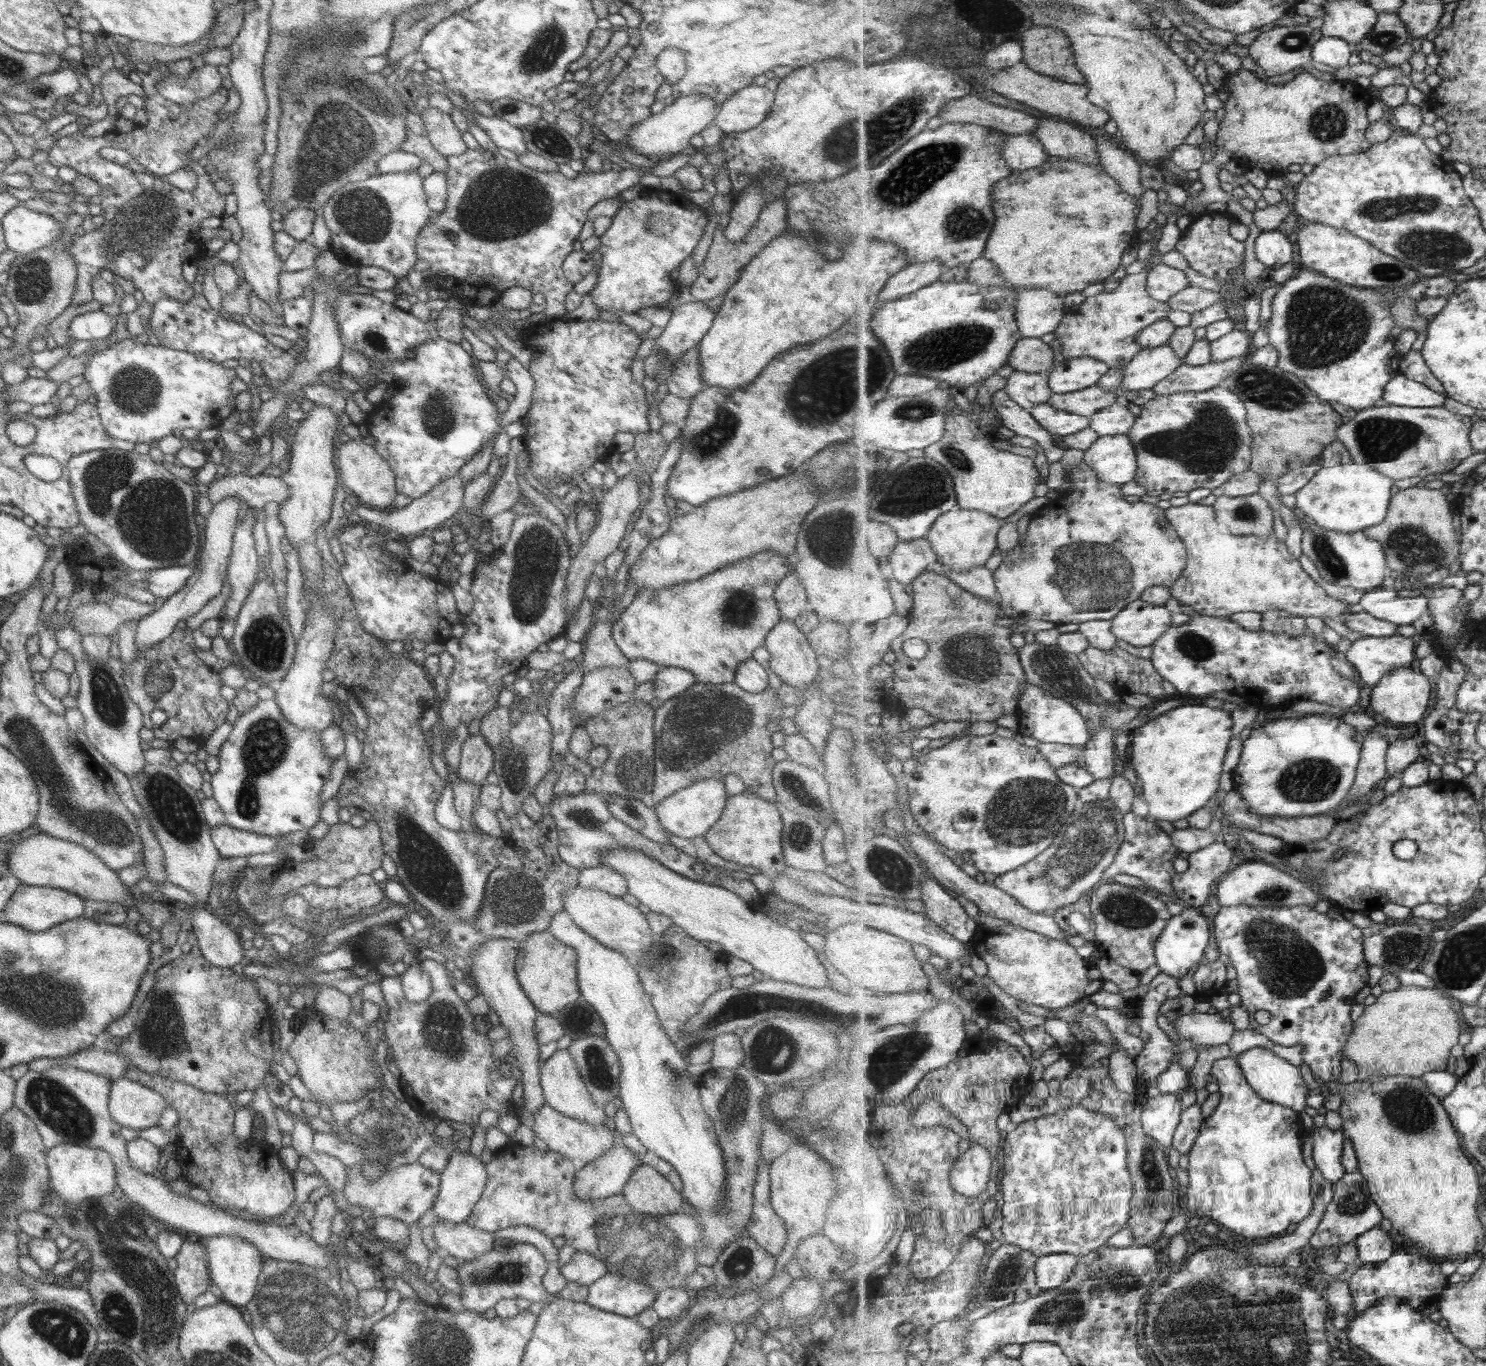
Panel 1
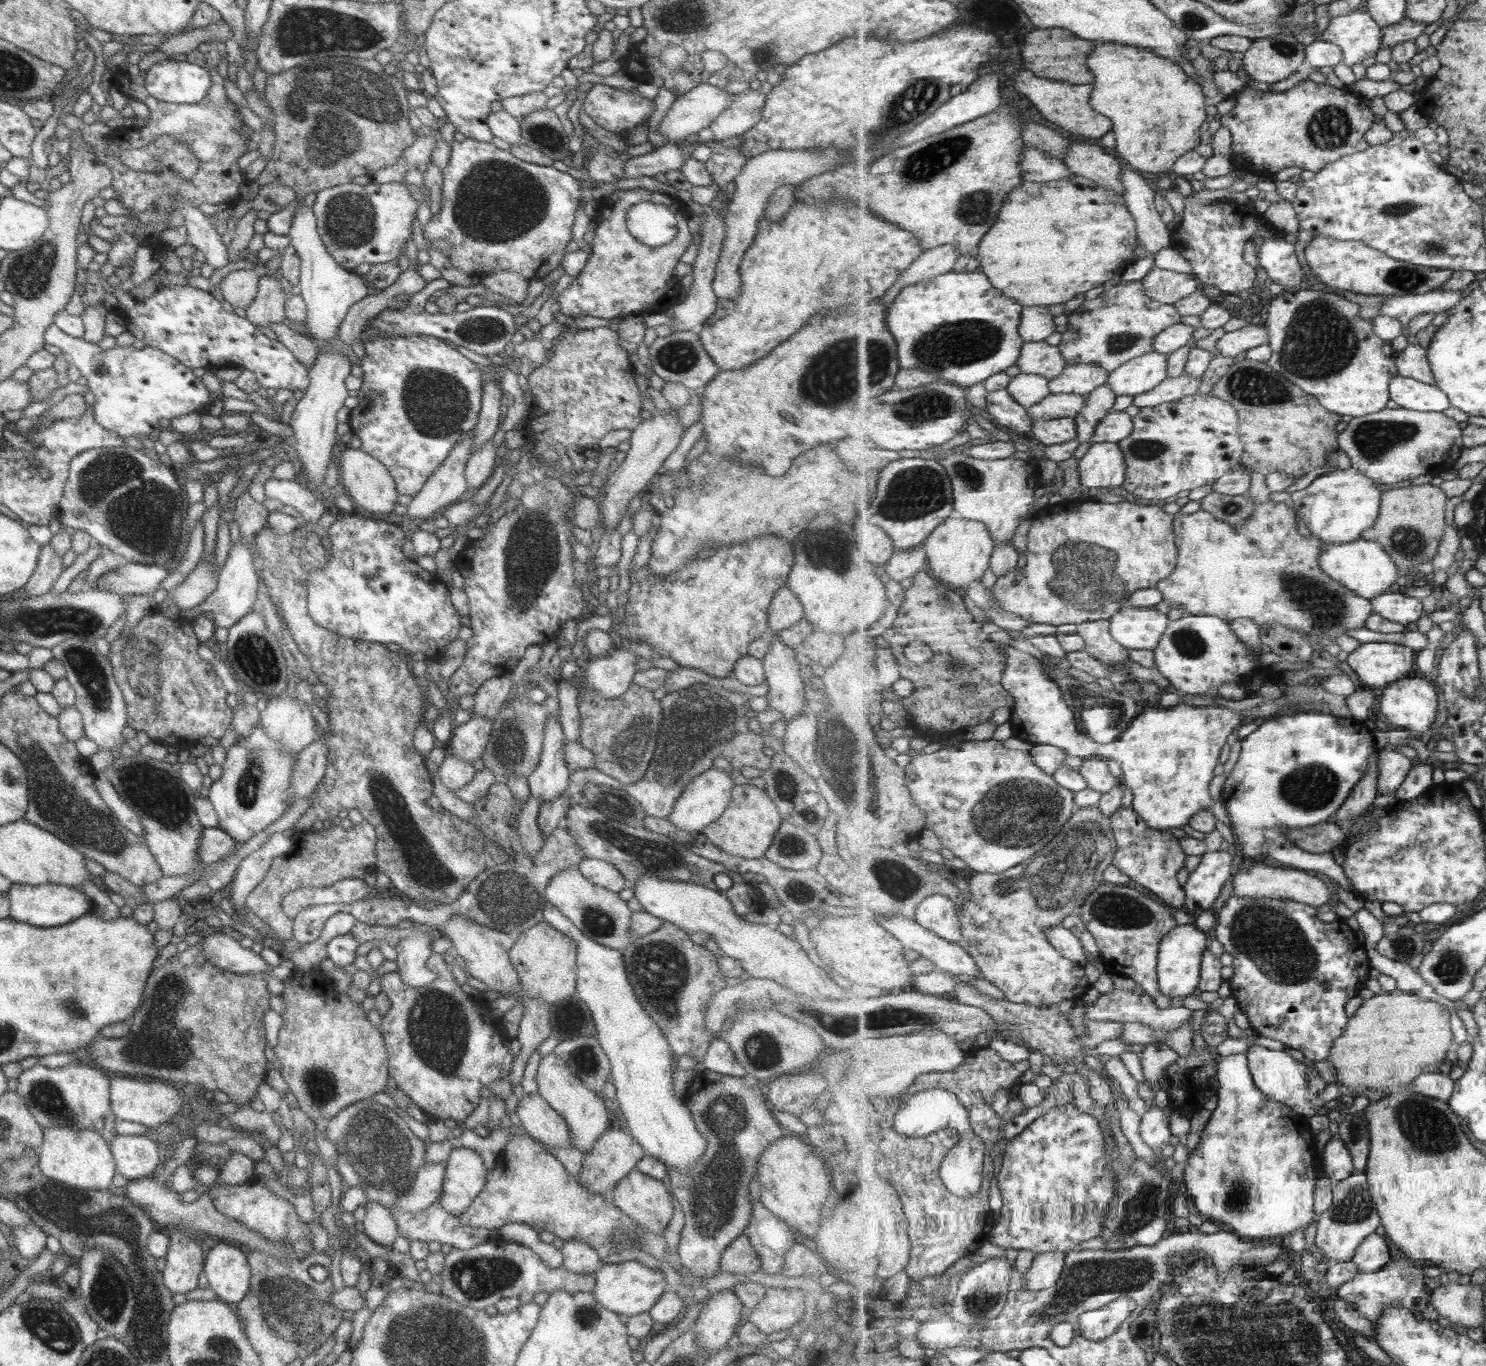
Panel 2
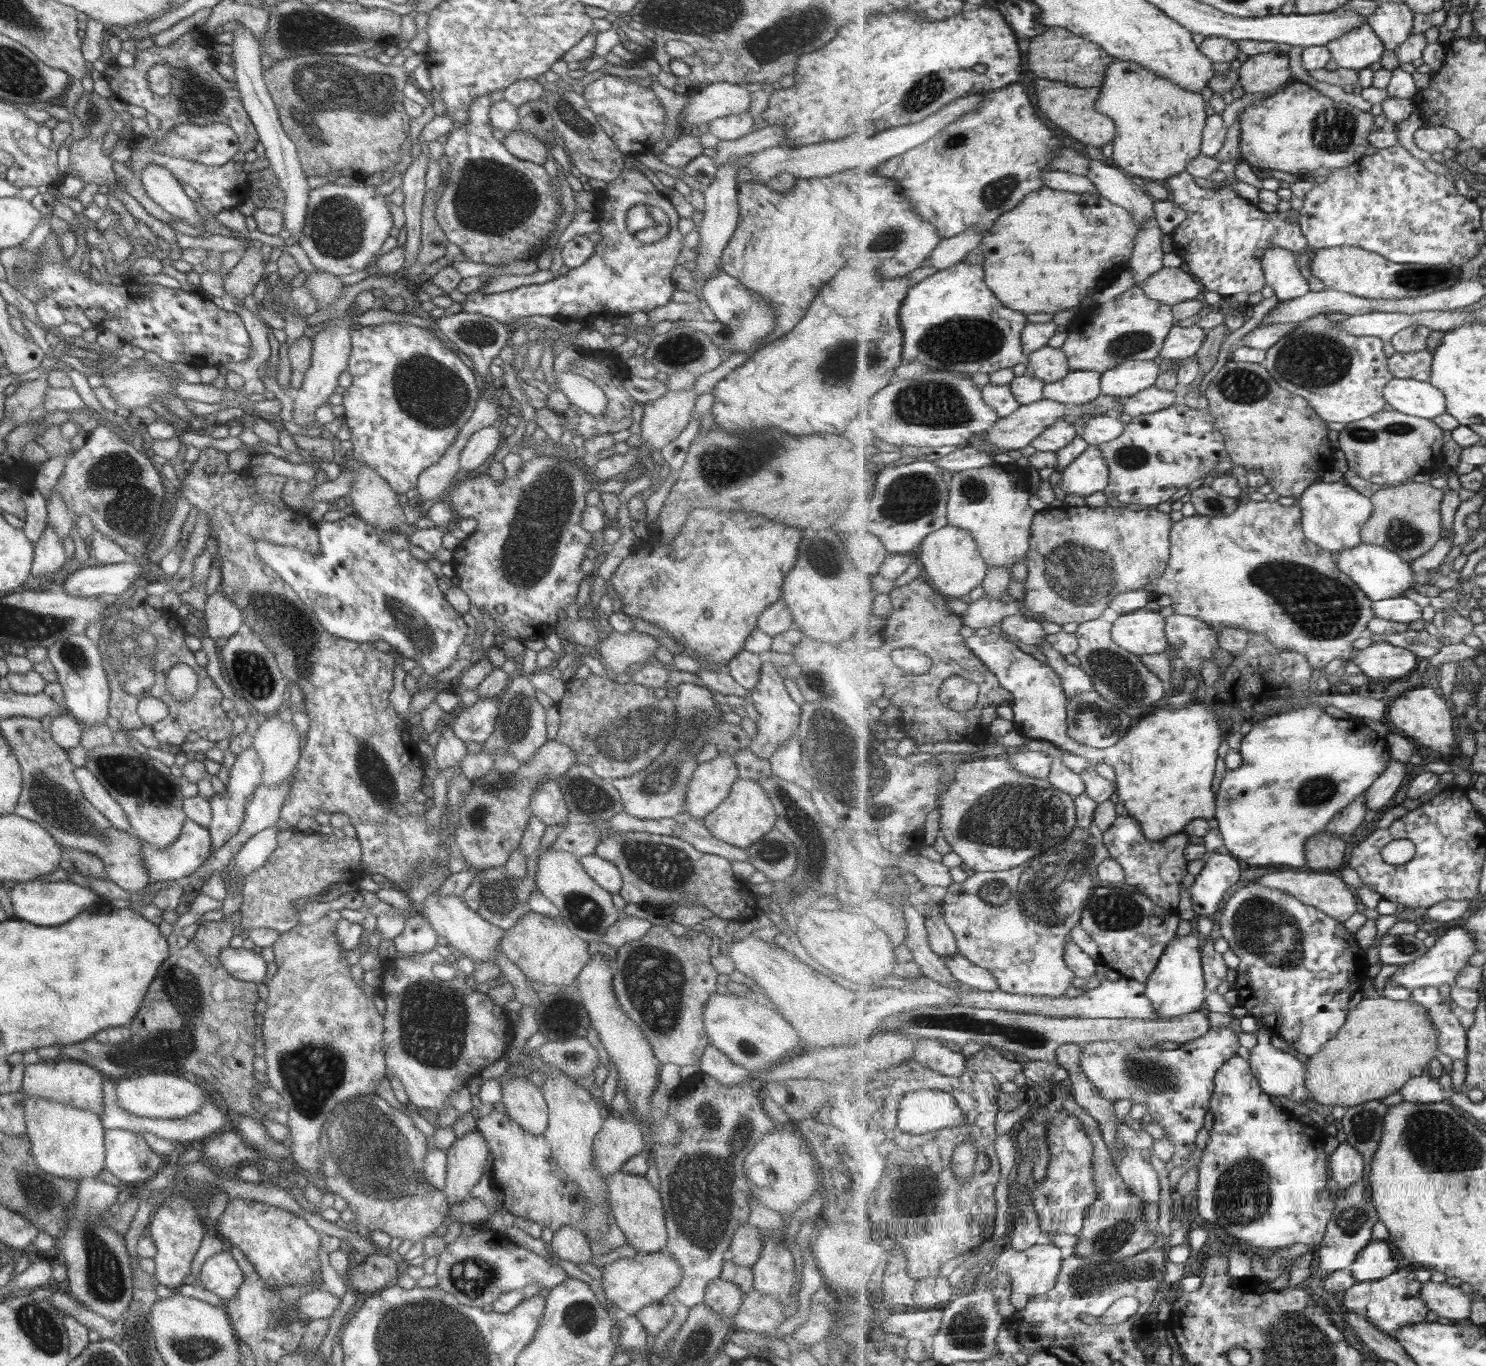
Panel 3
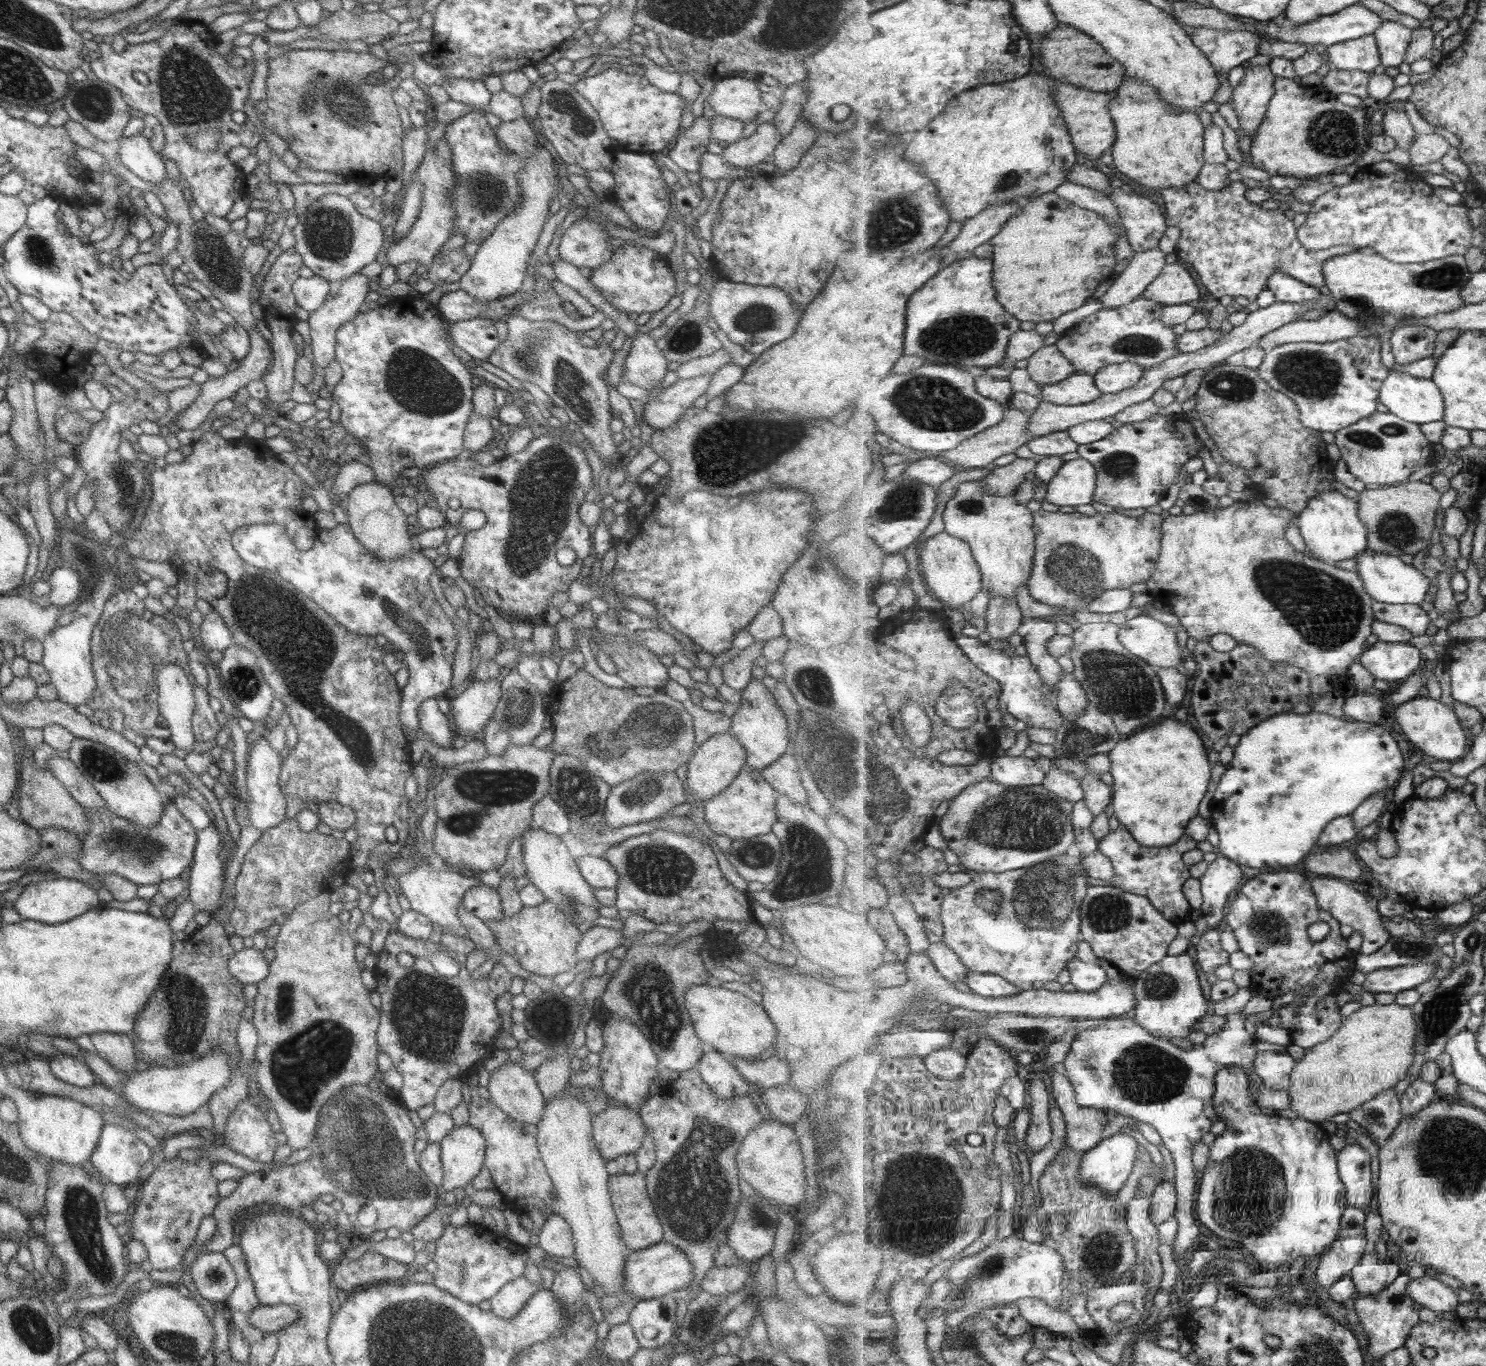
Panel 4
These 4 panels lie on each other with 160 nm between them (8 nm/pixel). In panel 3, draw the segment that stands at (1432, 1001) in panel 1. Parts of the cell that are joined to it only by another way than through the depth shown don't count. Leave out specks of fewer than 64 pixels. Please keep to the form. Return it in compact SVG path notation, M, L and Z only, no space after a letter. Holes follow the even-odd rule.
M1384 996L1364 997L1349 1011L1345 1025L1333 1040L1323 1046L1321 1052L1307 1061L1306 1086L1311 1091L1311 1101L1323 1106L1358 1106L1370 1101L1379 1101L1395 1092L1400 1092L1406 1082L1430 1072L1430 1062L1439 1054L1438 1028L1426 1006L1406 1000L1391 1000Z

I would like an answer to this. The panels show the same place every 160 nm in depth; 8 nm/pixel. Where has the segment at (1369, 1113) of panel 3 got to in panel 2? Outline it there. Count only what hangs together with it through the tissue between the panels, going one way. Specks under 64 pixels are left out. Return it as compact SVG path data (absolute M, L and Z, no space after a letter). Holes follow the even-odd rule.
M1365 1112L1344 1115L1340 1122L1340 1131L1337 1135L1346 1143L1347 1149L1354 1159L1355 1171L1364 1173L1369 1164L1369 1123L1365 1119Z

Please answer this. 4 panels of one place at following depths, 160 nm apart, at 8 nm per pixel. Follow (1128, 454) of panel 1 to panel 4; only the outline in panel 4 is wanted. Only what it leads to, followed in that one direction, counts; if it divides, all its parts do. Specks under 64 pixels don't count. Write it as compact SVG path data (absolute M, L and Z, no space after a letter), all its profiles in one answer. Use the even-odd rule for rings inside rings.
M1086 458L1065 461L1062 469L1050 480L1044 499L1057 506L1091 504L1098 485L1097 467Z

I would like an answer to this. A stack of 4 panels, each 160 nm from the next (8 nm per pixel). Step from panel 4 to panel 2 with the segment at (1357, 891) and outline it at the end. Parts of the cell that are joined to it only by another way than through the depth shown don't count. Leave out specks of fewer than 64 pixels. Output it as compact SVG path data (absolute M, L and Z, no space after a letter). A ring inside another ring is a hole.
M1253 864L1251 868L1245 868L1242 865L1232 878L1232 886L1234 897L1287 900L1314 907L1333 904L1336 899L1336 893L1324 876L1314 872L1281 867L1278 864L1273 866Z

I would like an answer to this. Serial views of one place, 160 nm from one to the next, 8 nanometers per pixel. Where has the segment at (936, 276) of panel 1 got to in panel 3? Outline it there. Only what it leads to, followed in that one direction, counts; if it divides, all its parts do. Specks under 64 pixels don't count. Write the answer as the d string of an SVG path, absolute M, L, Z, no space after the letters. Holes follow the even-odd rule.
M972 228L953 238L943 238L939 241L934 252L930 254L931 267L937 269L937 271L943 271L963 263L966 256L981 244L985 233L987 233L987 230Z

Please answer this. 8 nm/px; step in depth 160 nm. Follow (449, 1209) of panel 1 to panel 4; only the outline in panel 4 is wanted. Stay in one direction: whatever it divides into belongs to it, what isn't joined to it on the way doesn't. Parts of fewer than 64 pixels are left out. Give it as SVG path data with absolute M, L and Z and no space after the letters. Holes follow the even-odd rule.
M468 1124L453 1126L441 1139L438 1148L441 1188L451 1192L471 1184L482 1167L485 1150L483 1136Z

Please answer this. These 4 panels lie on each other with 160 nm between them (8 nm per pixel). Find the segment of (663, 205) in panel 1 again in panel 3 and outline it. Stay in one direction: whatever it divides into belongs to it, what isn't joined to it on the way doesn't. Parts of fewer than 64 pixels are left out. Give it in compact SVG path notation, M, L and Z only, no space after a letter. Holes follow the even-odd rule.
M624 156L621 175L607 183L606 188L598 188L596 181L600 180L587 179L595 199L595 212L601 215L598 223L601 240L594 244L590 258L586 258L581 266L569 269L566 274L559 275L545 284L519 286L513 290L491 294L481 294L477 291L468 293L465 299L459 302L461 311L482 314L507 325L512 319L535 315L564 320L566 317L586 317L588 314L602 314L603 318L607 318L607 312L612 317L621 317L633 312L646 313L667 304L674 290L671 271L682 247L682 235L677 231L677 221L680 218L669 200L637 170L628 156ZM603 196L605 199L600 199ZM637 204L659 208L668 217L670 229L665 238L653 244L641 244L628 233L625 221L627 210Z

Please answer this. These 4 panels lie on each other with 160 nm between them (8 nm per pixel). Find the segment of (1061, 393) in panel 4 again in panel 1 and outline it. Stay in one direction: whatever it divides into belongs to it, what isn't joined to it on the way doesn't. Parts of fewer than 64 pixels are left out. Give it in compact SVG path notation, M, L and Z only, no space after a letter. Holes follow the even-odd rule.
M1091 357L1063 360L1049 373L1049 384L1054 393L1080 391L1098 384L1110 369L1107 363Z

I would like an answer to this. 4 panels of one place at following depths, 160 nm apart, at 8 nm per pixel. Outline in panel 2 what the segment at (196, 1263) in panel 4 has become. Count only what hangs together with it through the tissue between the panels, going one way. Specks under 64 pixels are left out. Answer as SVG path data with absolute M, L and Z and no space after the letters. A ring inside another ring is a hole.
M220 1242L215 1244L207 1254L203 1261L203 1276L206 1276L209 1286L207 1287L217 1300L227 1304L235 1304L245 1296L248 1289L250 1268L244 1249L234 1244Z

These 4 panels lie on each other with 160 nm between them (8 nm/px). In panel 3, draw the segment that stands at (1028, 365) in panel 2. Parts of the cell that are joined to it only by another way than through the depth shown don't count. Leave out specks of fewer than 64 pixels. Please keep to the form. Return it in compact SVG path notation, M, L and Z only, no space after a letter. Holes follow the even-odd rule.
M1048 345L1032 352L1025 365L1025 374L1043 379L1046 383L1057 382L1073 370L1062 347L1052 348Z

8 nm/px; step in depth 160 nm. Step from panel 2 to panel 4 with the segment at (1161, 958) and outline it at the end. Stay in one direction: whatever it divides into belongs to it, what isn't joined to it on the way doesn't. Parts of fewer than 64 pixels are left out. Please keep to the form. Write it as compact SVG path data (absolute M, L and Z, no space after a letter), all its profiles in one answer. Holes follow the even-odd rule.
M1186 952L1176 956L1167 955L1135 979L1133 992L1137 997L1133 1012L1135 1021L1156 1037L1179 1036L1186 1038L1195 1026L1207 1016L1209 1000L1201 988L1196 960Z

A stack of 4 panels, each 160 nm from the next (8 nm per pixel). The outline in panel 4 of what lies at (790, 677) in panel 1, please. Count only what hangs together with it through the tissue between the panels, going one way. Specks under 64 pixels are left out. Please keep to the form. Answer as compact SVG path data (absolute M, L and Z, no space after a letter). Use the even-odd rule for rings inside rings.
M751 680L739 694L739 706L730 718L728 733L743 747L746 766L753 771L760 771L787 752L790 740L788 722L782 710L775 706L772 693L761 682Z

